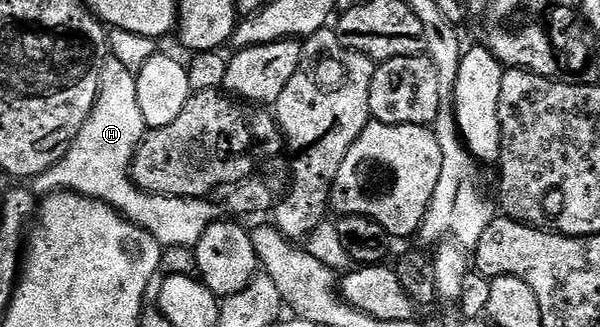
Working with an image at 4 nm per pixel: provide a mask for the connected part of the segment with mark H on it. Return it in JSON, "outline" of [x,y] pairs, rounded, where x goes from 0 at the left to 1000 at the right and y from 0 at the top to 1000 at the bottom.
{"outline":[[[180,177],[168,223],[165,294],[142,382],[120,431],[110,474],[50,550],[50,581],[65,602],[90,596],[93,584],[123,584],[127,596],[167,609],[217,670],[227,694],[247,706],[273,758],[323,758],[348,688],[367,679],[365,633],[352,621],[358,615],[253,596],[218,550],[218,495],[225,486],[225,459],[238,434],[248,388],[235,358],[235,321],[228,315],[228,254],[227,220],[212,211],[198,183]]]}

